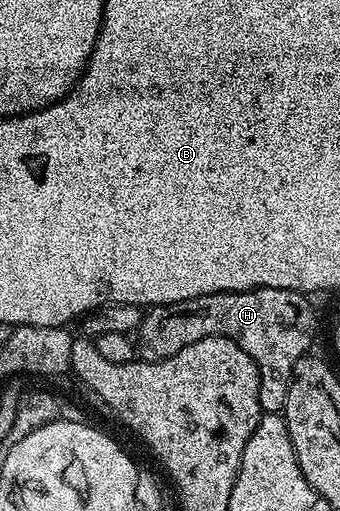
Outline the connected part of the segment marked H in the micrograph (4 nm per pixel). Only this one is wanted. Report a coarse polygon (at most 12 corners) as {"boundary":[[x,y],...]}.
{"boundary":[[257,287],[149,308],[136,355],[204,337],[256,361],[263,412],[285,412],[318,319],[301,291]]}

